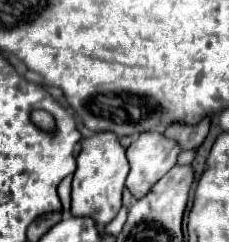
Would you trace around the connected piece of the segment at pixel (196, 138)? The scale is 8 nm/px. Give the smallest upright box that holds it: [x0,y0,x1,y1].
[166,116,210,150]

